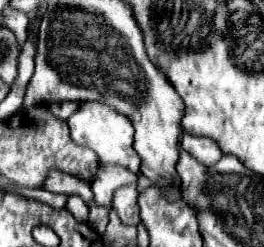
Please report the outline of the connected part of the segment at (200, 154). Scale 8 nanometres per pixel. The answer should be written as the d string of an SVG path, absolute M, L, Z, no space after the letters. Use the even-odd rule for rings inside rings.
M186 133L182 135L182 149L188 151L200 163L216 163L222 155L220 147L216 143L212 143L212 139L186 135Z

